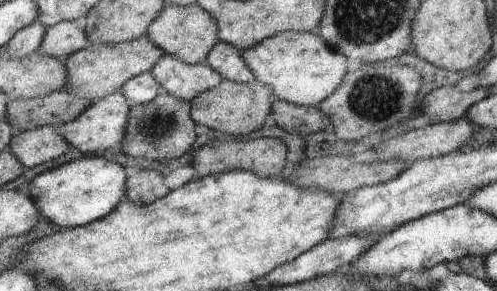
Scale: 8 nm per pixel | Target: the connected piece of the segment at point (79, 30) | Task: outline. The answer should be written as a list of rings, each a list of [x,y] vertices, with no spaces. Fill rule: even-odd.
[[[63,21],[48,29],[40,51],[52,57],[69,57],[90,45],[83,22]]]

